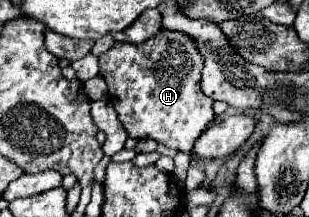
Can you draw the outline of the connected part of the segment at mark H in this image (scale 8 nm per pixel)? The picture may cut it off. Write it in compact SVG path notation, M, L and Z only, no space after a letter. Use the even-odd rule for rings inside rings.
M161 29L161 39L157 35L141 45L115 43L107 53L99 55L99 75L107 83L109 101L117 111L117 117L127 131L127 137L133 139L149 137L155 139L157 143L163 143L177 151L185 151L193 157L193 145L197 137L215 121L213 99L205 97L199 89L201 55L197 53L193 41L189 41L189 37L185 37L183 33Z

